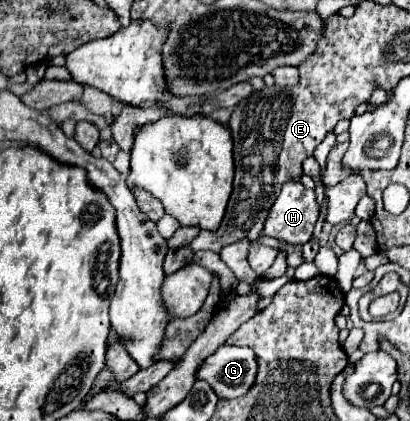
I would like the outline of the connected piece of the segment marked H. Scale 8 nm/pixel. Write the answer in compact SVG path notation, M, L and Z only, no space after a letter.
M290 180L282 186L280 196L276 198L274 206L270 208L270 214L268 214L266 226L264 226L264 234L278 238L282 242L288 242L288 244L306 244L312 238L316 220L318 220L318 204L316 204L314 190L308 190L300 182Z

